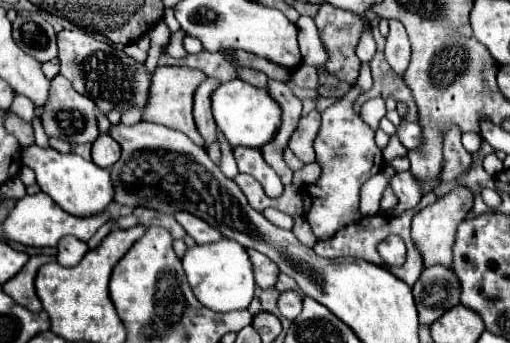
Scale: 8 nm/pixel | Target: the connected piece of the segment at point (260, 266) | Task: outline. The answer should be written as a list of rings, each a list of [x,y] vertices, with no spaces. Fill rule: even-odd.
[[[247,250],[249,256],[251,256],[251,262],[253,262],[253,268],[255,268],[255,280],[257,280],[257,286],[267,290],[267,288],[273,288],[275,282],[277,282],[277,276],[279,276],[279,268],[275,266],[275,262],[271,262],[267,256],[263,256],[261,252],[255,252],[255,250]]]

